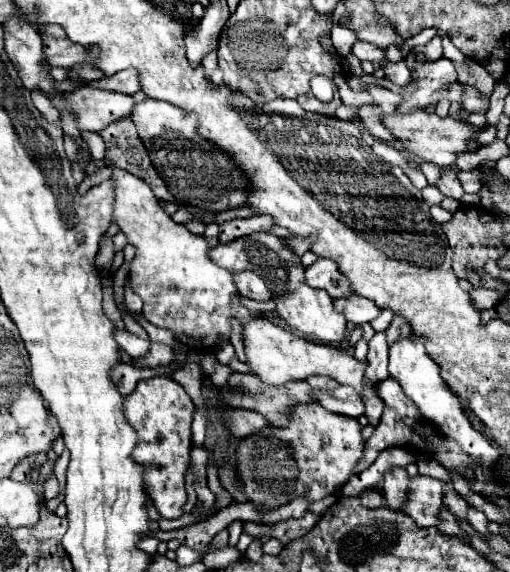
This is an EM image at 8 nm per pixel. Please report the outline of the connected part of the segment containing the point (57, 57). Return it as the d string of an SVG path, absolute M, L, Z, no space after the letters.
M40 25L38 33L42 35L44 43L44 55L46 63L50 67L72 67L74 63L90 63L90 53L84 51L84 47L72 43L66 37L58 37L58 25Z

